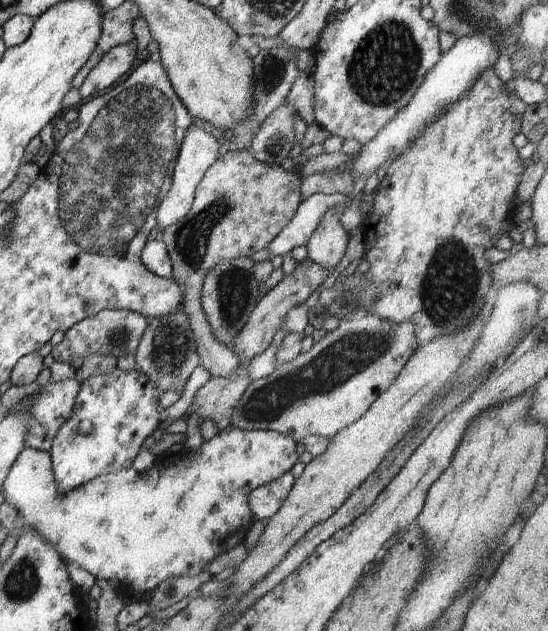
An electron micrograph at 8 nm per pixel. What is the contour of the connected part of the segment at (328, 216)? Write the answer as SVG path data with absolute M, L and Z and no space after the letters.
M328 208L305 245L307 257L332 272L348 247L349 232L344 230L341 216L336 208Z

